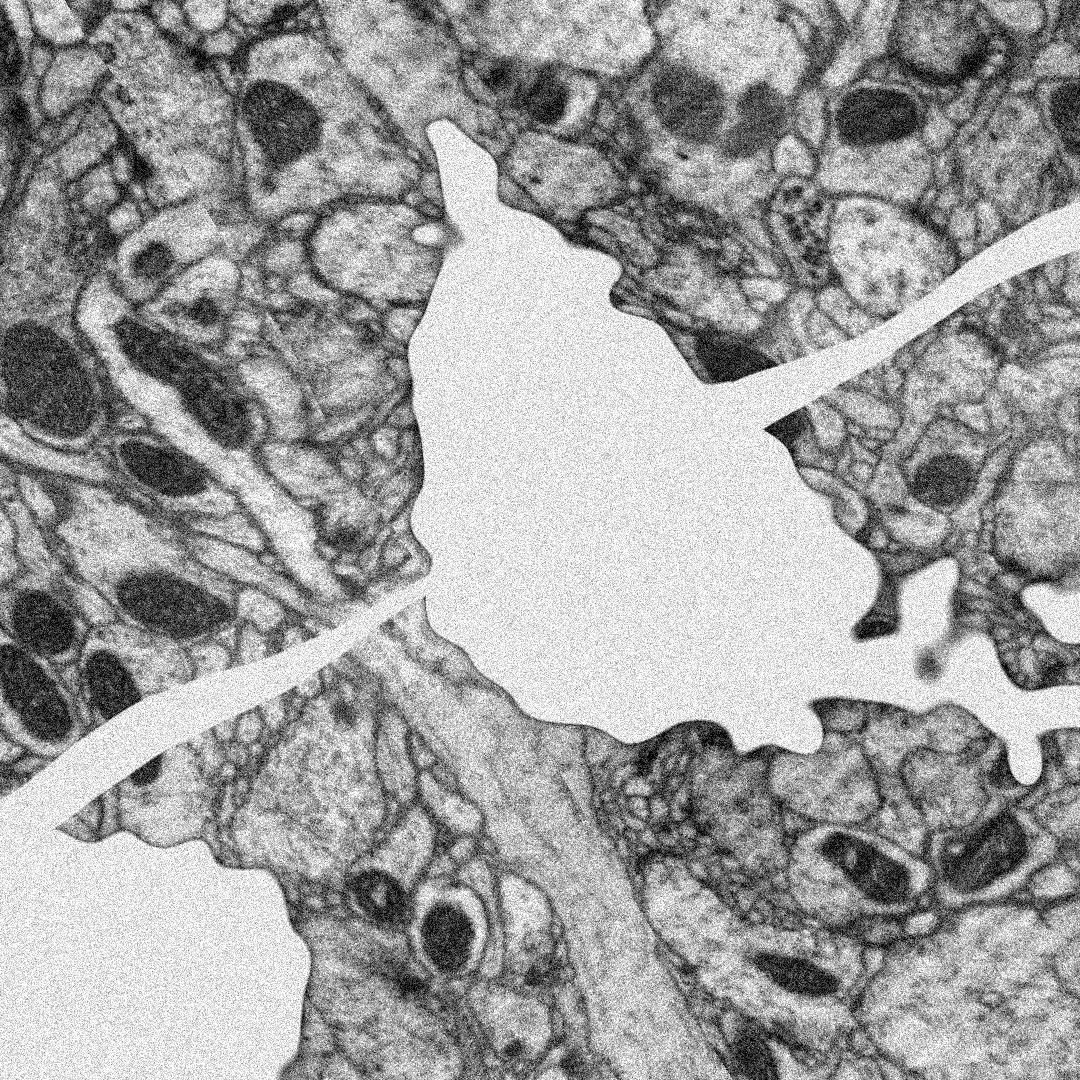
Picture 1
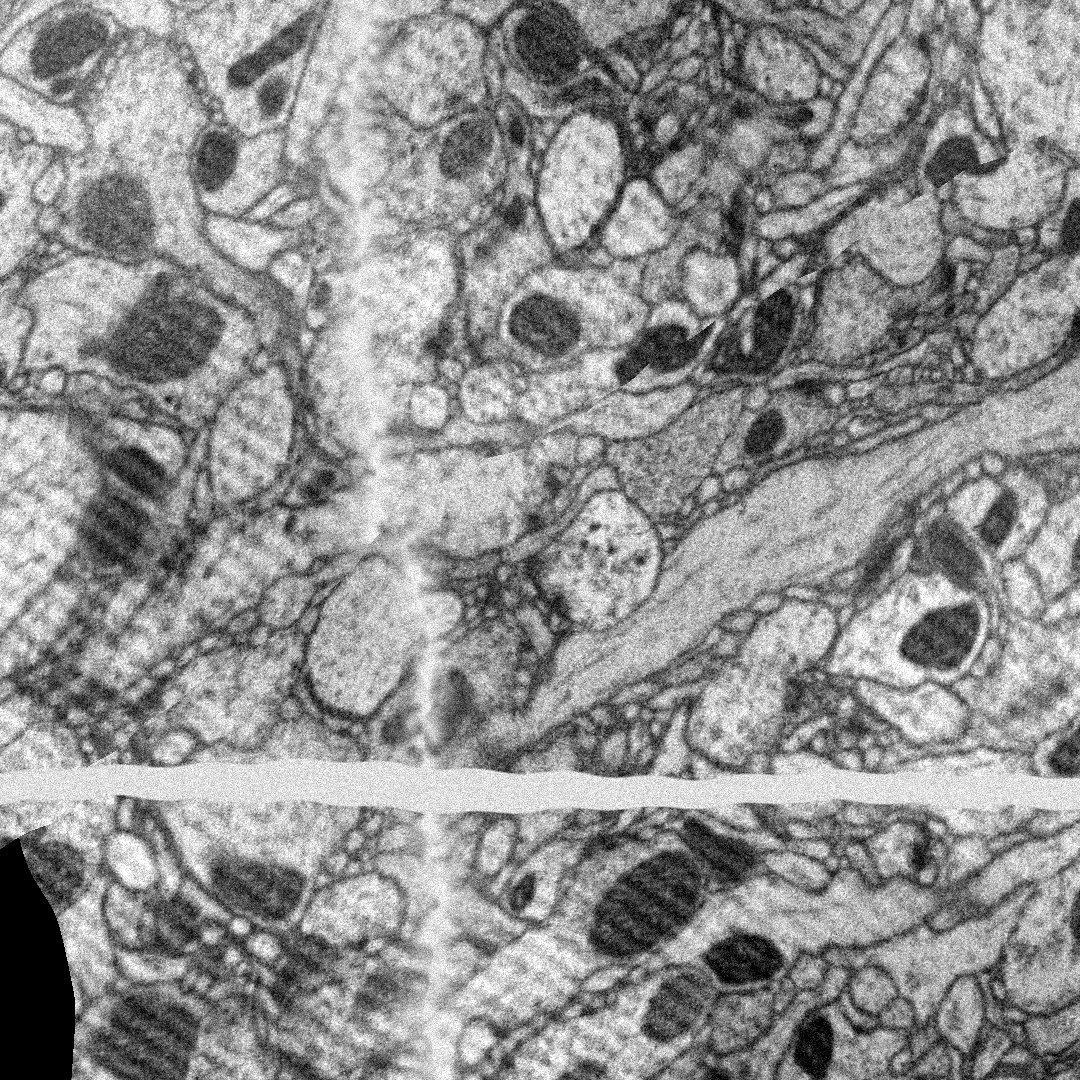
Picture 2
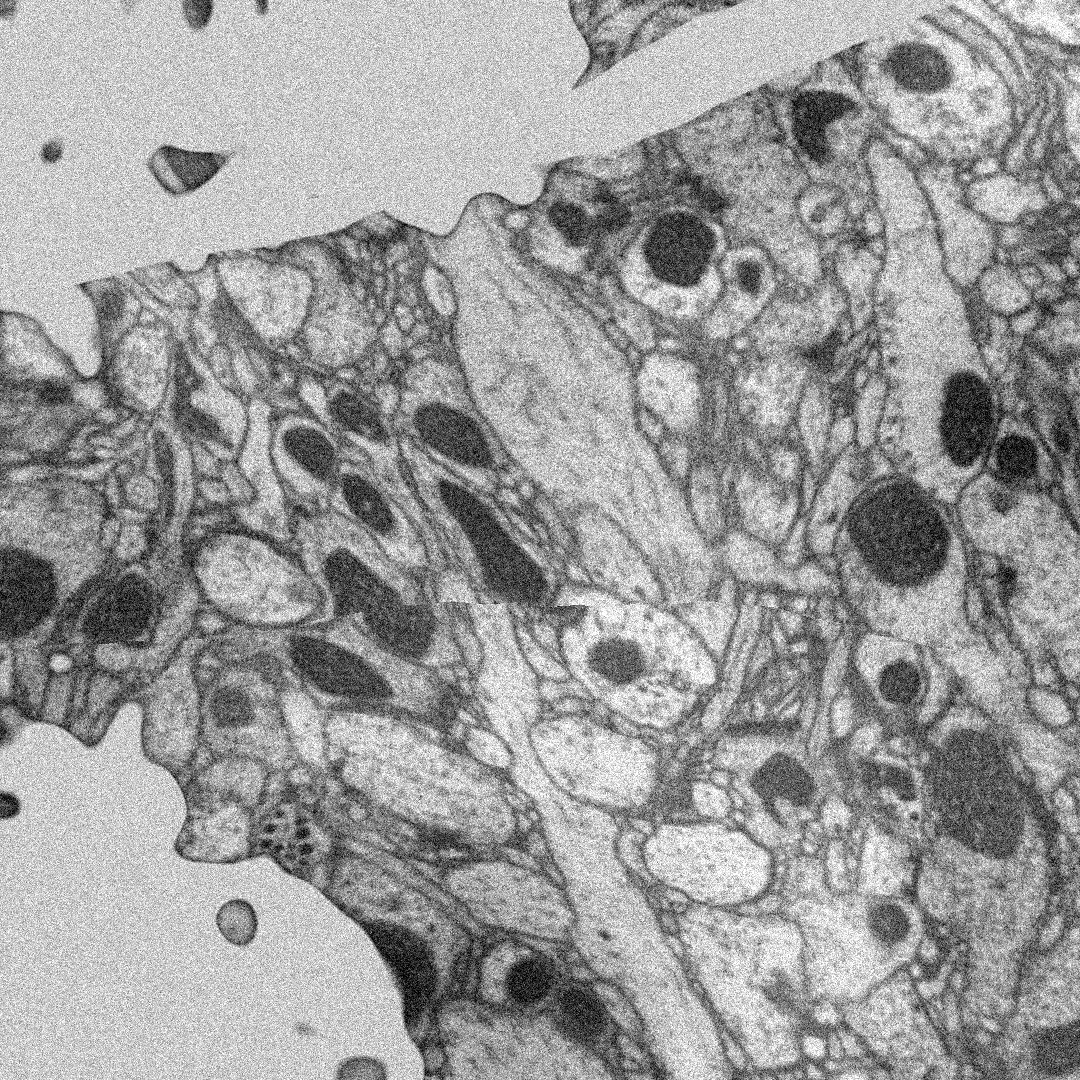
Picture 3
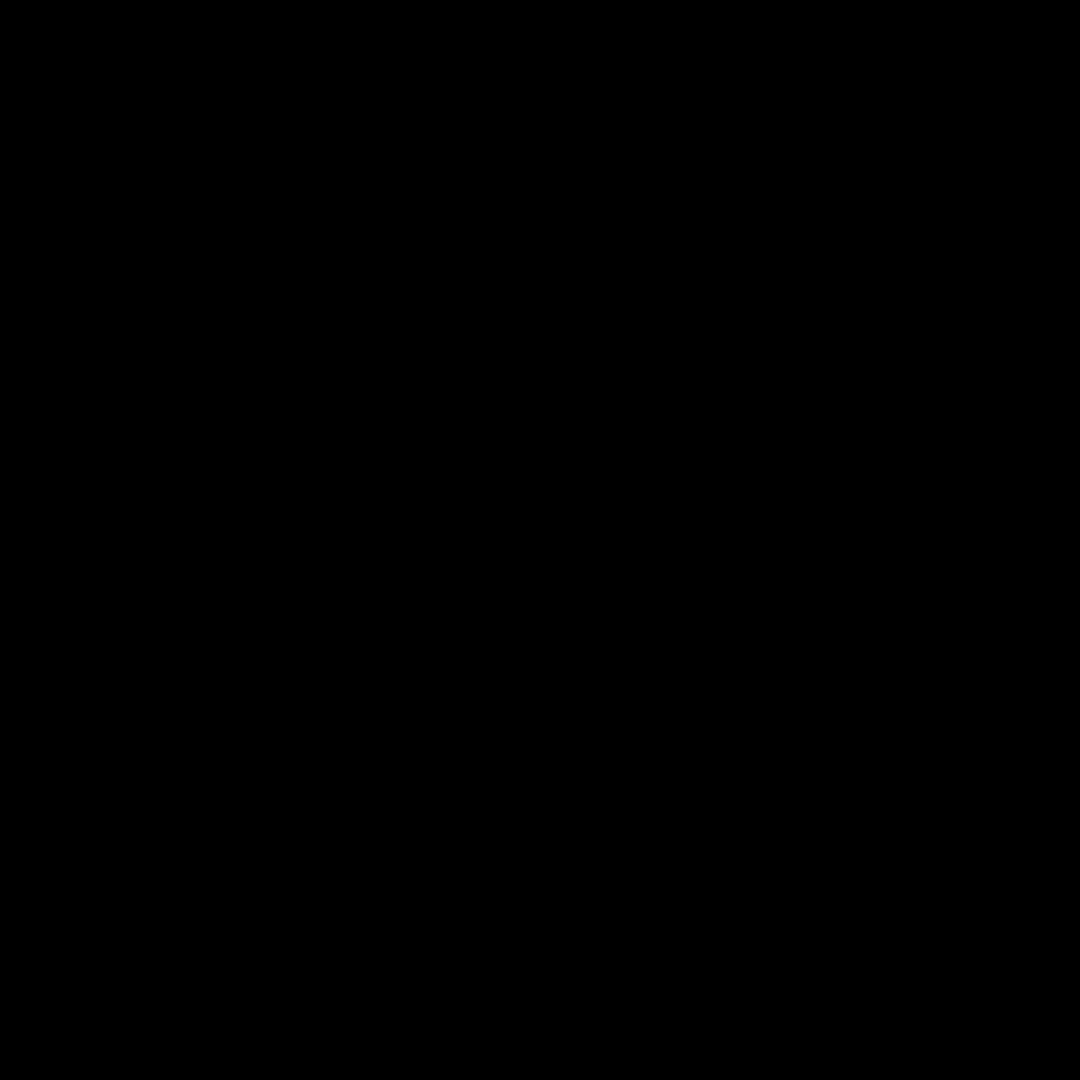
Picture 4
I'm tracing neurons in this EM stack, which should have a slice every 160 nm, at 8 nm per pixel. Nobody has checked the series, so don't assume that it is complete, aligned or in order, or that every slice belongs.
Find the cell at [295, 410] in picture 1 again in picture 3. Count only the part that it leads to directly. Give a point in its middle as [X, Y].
[835, 818]

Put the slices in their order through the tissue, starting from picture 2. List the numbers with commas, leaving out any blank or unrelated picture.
2, 3, 1

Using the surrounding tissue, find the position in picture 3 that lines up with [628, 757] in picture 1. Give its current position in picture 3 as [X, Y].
[409, 354]

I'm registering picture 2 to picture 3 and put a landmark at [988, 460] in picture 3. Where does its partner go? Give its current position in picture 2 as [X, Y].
[715, 980]

